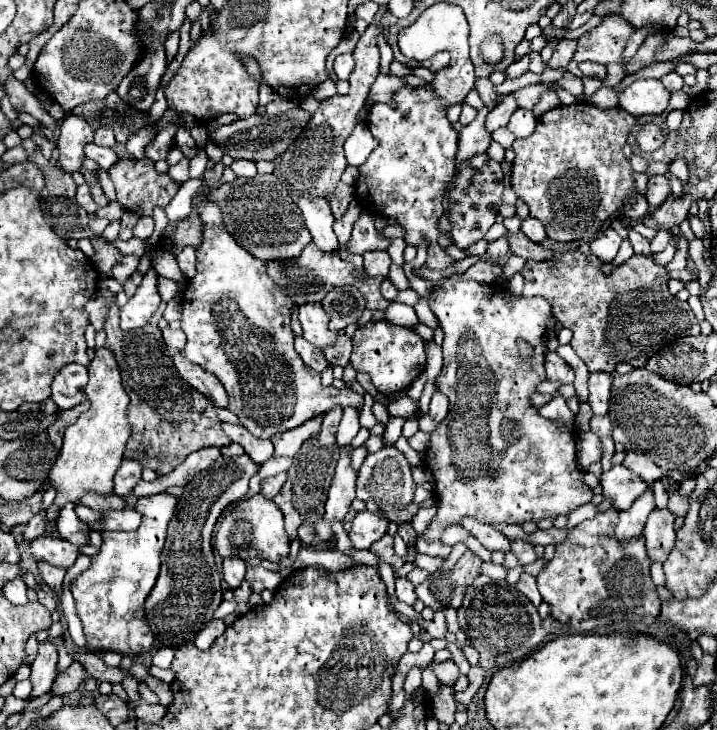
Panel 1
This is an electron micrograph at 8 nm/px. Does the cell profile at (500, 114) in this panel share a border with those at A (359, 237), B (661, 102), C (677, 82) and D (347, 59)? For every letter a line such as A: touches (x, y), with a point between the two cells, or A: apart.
A: apart
B: apart
C: apart
D: apart

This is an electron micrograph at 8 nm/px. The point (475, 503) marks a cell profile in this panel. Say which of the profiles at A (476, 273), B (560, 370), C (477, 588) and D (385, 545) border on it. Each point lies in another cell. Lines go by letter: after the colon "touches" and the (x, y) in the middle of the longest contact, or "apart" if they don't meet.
A: touches (472, 279)
B: touches (544, 364)
C: apart
D: apart

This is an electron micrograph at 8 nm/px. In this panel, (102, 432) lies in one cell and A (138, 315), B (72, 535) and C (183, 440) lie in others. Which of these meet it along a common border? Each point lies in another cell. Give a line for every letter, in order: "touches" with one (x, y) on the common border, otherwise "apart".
A: apart
B: touches (61, 507)
C: touches (125, 392)

